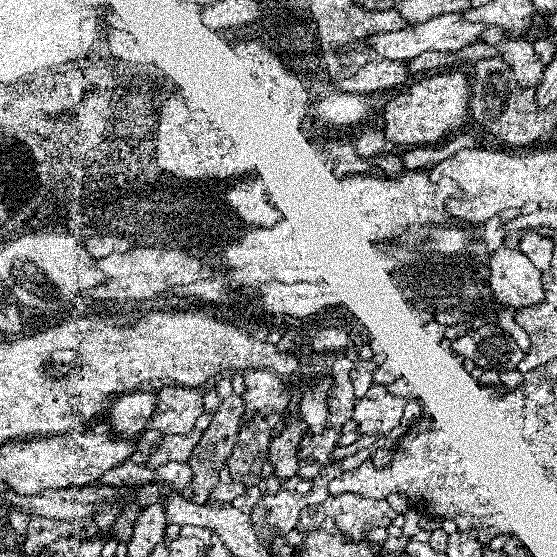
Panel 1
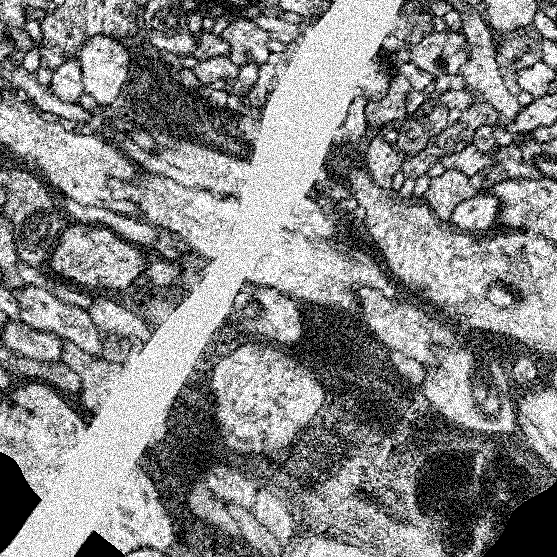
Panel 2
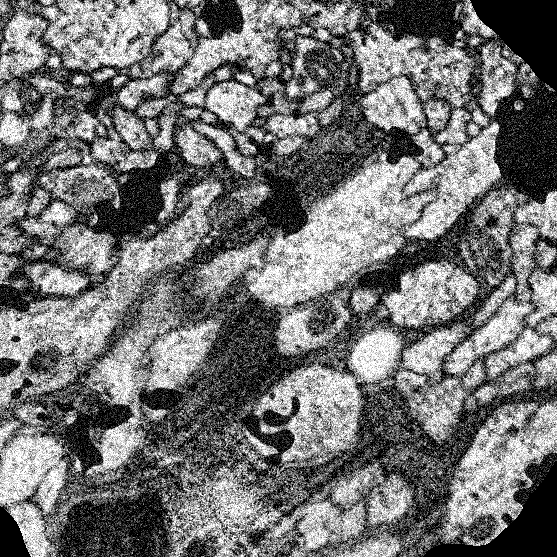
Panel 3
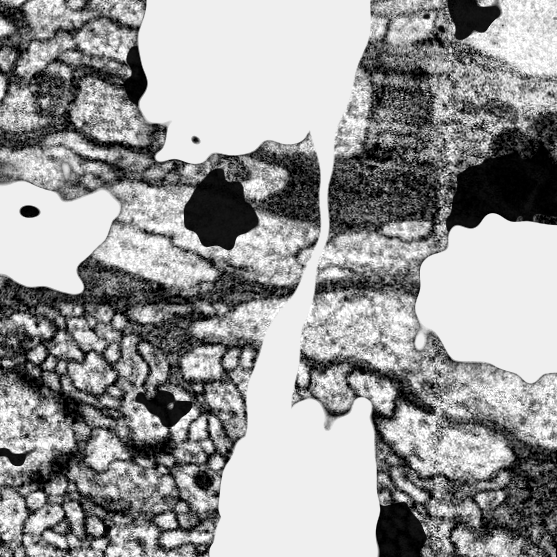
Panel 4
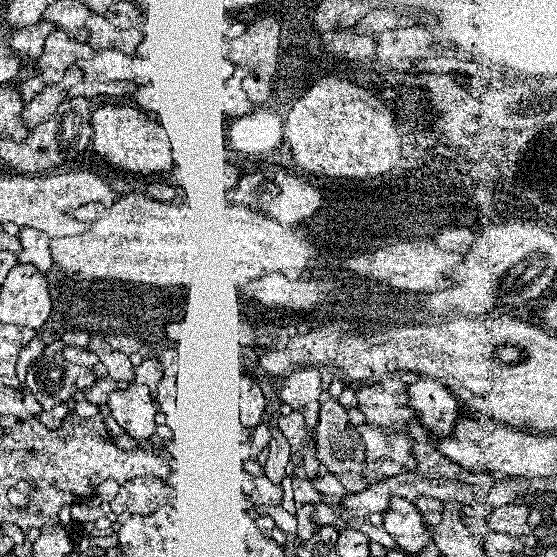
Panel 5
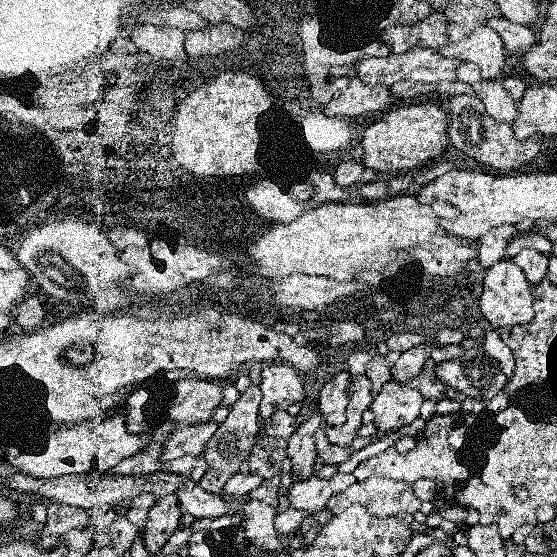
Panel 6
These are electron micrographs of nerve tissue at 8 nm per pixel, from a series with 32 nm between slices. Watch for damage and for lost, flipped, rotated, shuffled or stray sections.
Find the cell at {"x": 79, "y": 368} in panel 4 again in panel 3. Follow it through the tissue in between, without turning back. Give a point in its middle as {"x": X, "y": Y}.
{"x": 231, "y": 101}

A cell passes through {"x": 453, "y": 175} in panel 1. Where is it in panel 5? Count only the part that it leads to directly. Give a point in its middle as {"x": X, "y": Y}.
{"x": 40, "y": 201}

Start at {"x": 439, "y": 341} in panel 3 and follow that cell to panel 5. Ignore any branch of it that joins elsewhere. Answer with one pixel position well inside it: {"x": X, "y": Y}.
{"x": 228, "y": 98}

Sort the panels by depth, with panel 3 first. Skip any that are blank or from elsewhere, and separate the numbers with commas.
3, 5, 6, 1, 2, 4

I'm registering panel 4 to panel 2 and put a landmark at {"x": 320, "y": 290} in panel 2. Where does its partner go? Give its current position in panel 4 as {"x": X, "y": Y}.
{"x": 265, "y": 229}

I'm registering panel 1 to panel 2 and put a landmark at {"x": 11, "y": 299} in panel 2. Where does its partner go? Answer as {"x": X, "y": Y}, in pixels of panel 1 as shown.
{"x": 476, "y": 19}

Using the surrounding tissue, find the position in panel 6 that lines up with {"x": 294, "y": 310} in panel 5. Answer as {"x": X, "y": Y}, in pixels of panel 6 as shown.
{"x": 285, "y": 310}

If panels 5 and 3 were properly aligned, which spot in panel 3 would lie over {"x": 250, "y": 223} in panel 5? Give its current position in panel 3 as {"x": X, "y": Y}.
{"x": 311, "y": 290}

